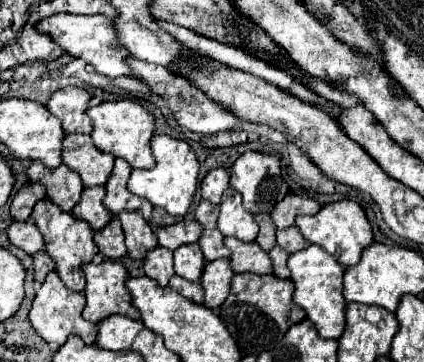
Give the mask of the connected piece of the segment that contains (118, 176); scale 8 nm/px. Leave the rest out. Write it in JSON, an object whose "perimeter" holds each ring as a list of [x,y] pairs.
{"perimeter":[[[117,157],[115,159],[115,167],[113,167],[113,173],[111,173],[111,177],[109,177],[107,185],[105,185],[107,193],[103,197],[103,205],[113,215],[119,215],[121,211],[139,211],[139,213],[143,213],[145,219],[149,219],[153,205],[147,199],[141,199],[141,197],[133,195],[127,189],[129,175],[131,175],[131,165],[125,159]]]}

